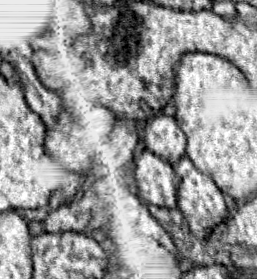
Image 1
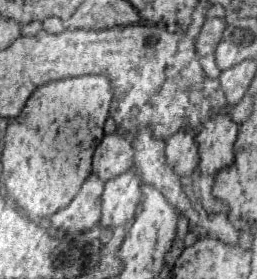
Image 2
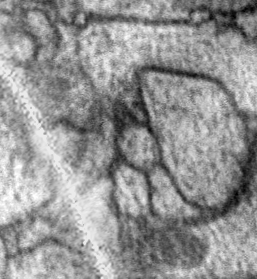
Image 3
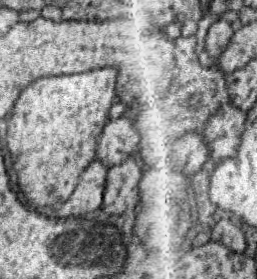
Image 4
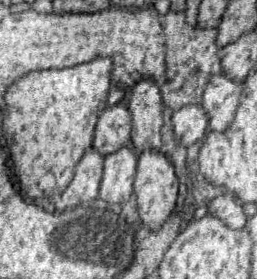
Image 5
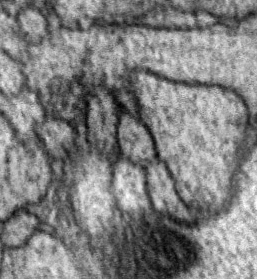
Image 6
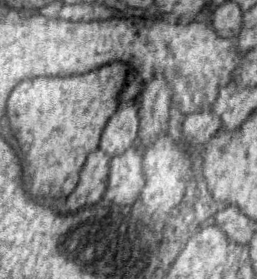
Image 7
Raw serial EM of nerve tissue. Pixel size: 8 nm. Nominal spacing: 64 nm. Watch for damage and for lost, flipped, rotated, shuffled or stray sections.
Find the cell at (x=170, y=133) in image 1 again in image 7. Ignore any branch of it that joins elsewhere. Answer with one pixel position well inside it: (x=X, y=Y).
(x=118, y=135)

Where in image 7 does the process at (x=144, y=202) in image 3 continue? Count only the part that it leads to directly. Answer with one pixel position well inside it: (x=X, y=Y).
(x=127, y=173)

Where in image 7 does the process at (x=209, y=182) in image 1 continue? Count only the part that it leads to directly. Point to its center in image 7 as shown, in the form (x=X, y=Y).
(x=90, y=189)

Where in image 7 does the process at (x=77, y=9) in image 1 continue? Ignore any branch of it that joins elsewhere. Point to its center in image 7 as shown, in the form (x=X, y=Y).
(x=227, y=21)

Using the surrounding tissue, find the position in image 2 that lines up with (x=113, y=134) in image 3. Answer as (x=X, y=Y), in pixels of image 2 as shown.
(x=139, y=140)

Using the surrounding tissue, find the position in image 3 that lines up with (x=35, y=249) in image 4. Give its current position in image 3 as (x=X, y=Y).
(x=217, y=250)

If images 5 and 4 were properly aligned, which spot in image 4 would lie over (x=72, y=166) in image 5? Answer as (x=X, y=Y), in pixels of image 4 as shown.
(x=77, y=174)

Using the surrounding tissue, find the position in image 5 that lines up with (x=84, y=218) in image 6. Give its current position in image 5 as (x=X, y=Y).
(x=167, y=202)

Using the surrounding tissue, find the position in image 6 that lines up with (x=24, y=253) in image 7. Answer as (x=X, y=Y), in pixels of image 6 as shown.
(x=227, y=263)

